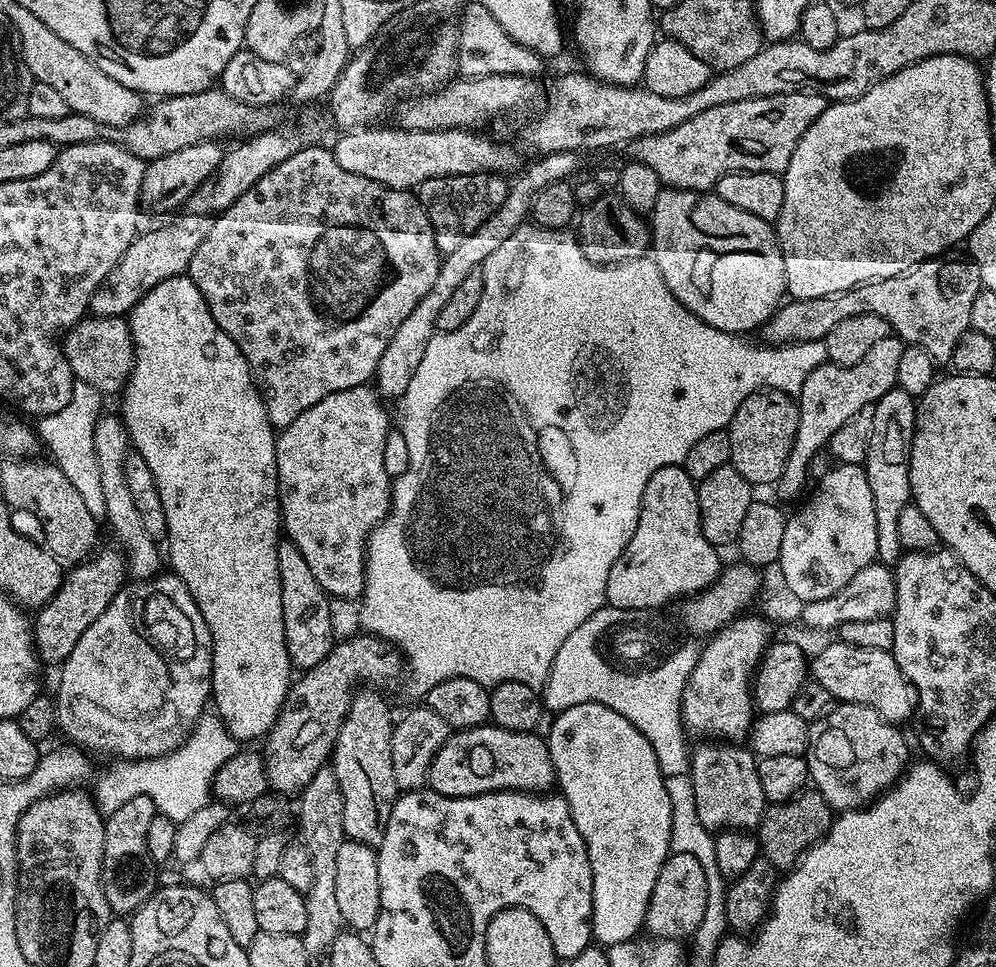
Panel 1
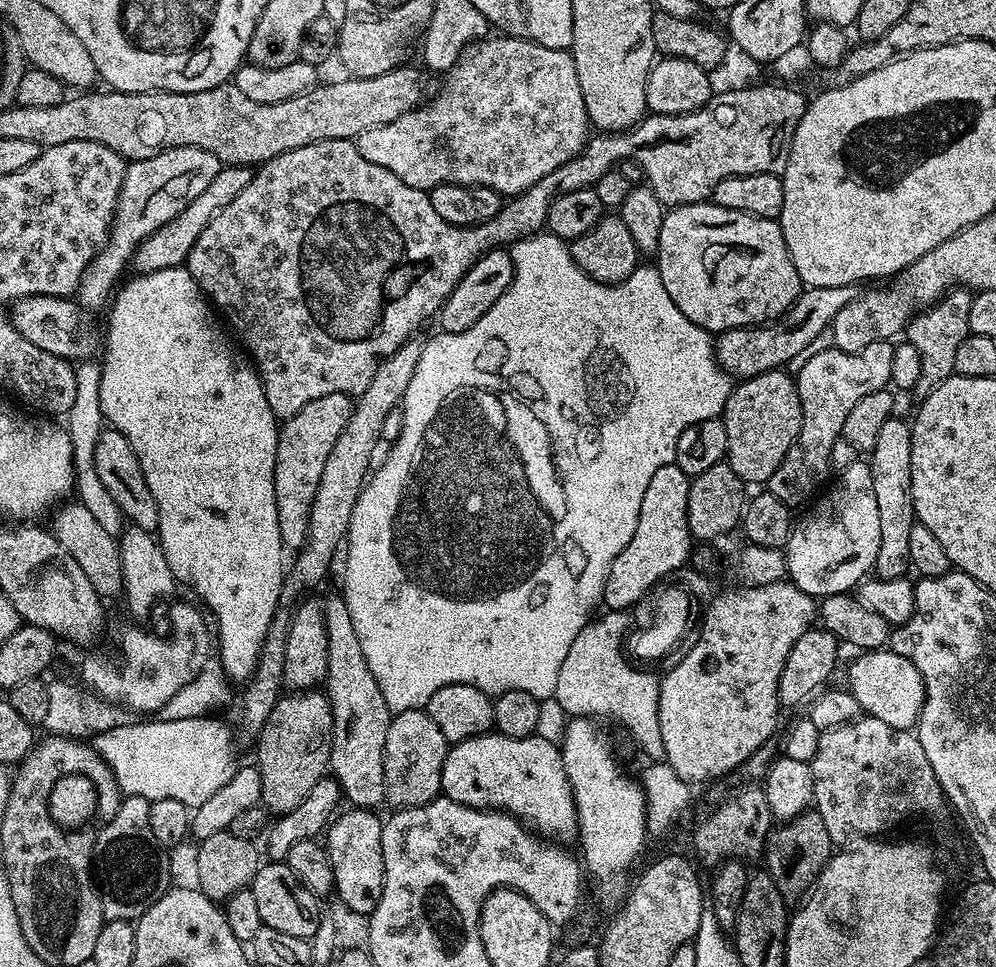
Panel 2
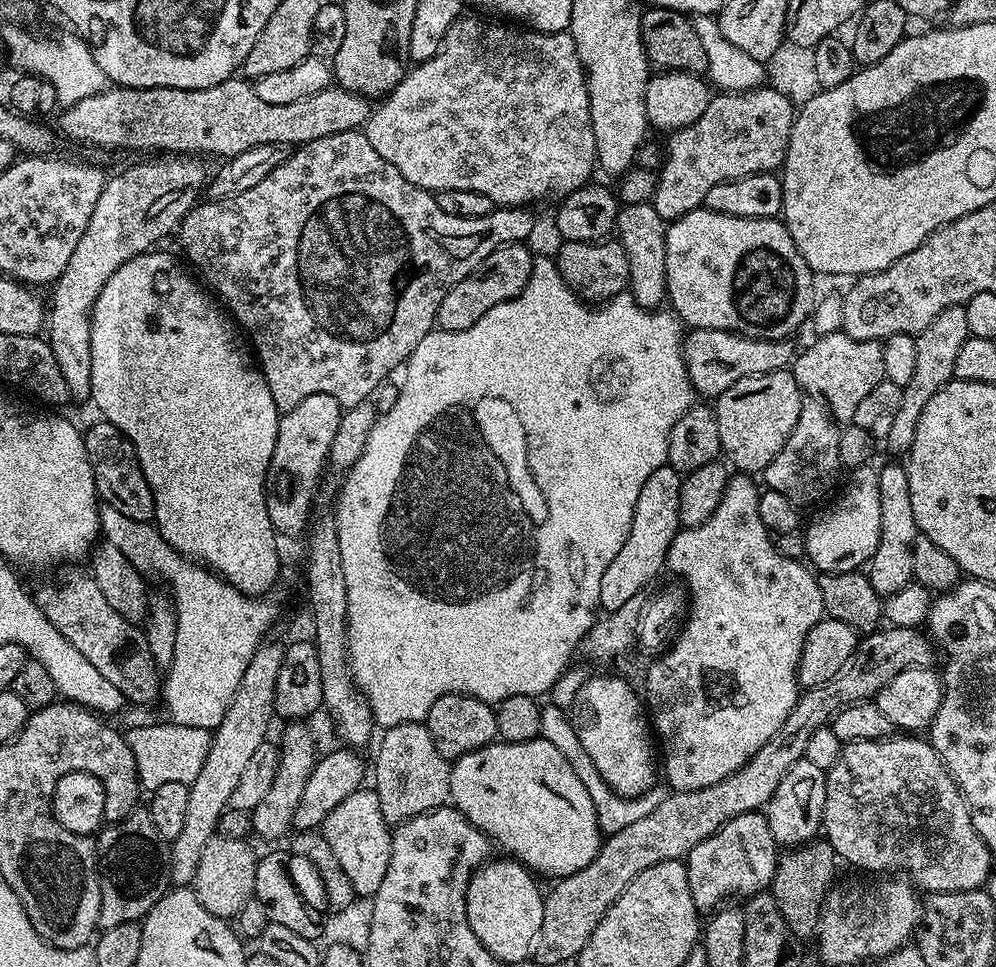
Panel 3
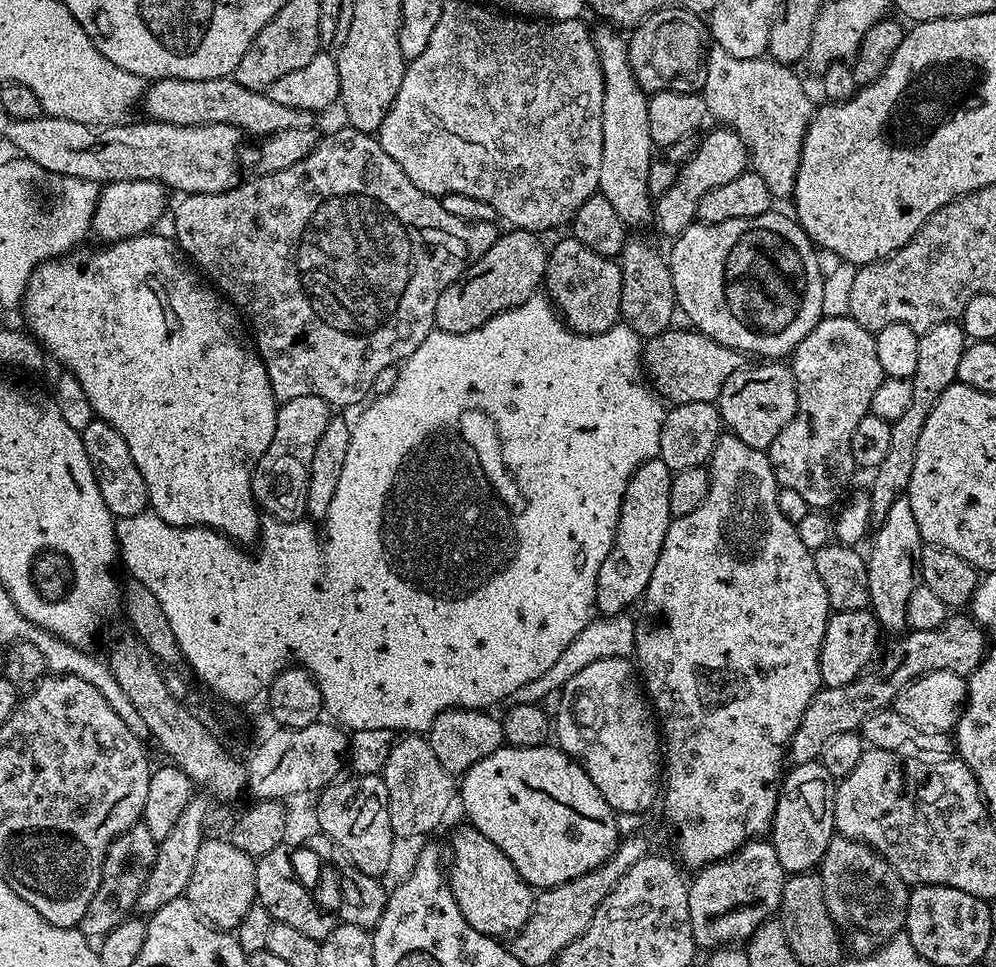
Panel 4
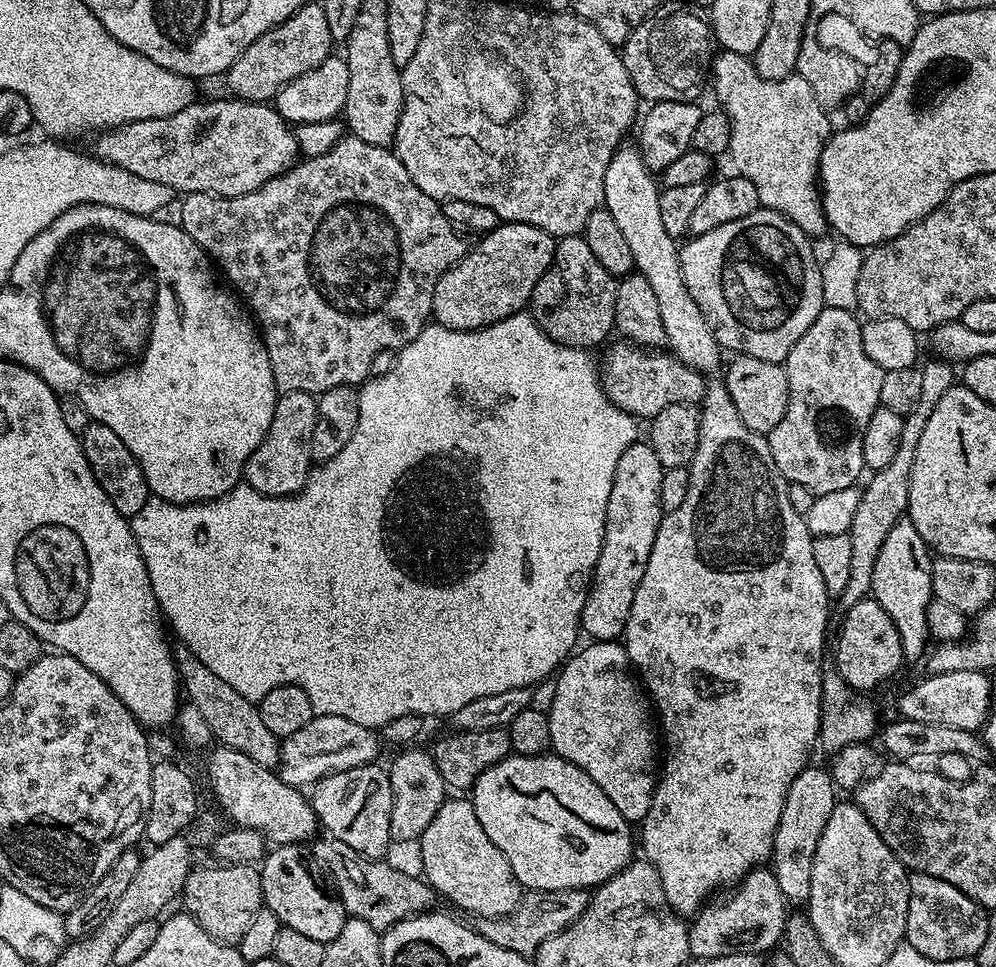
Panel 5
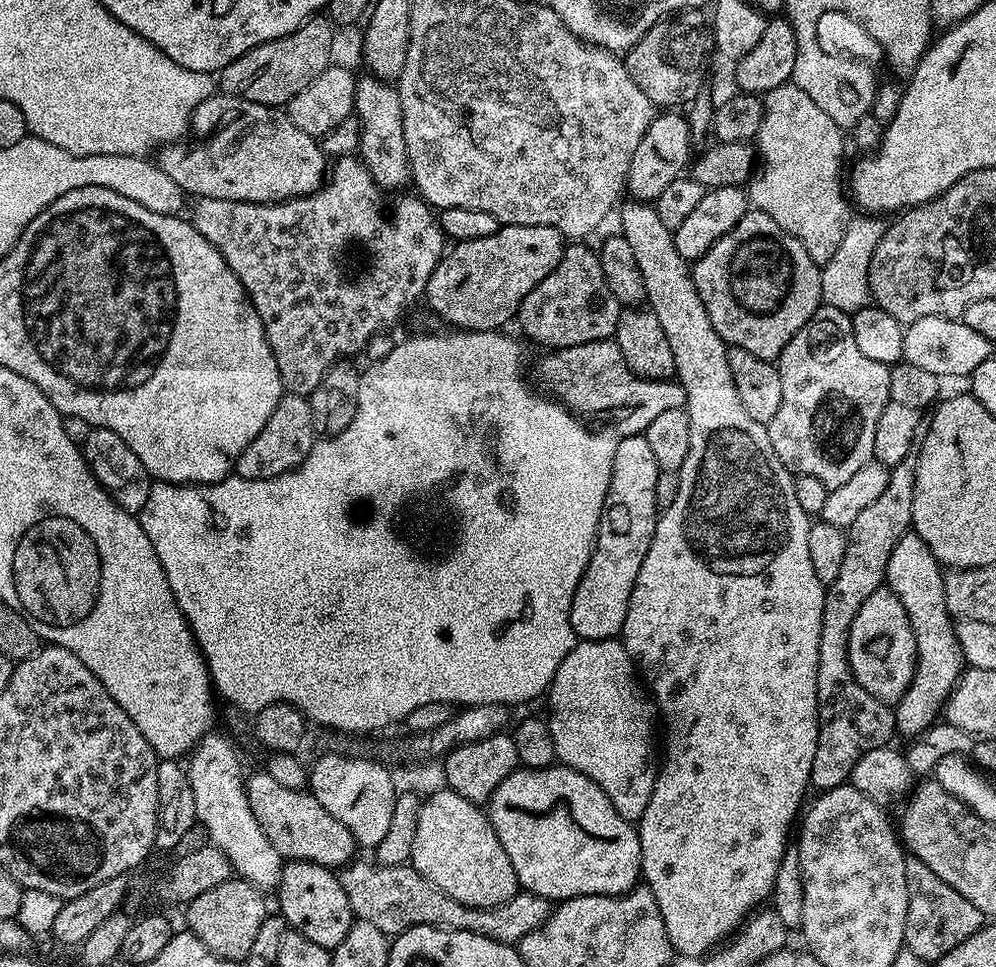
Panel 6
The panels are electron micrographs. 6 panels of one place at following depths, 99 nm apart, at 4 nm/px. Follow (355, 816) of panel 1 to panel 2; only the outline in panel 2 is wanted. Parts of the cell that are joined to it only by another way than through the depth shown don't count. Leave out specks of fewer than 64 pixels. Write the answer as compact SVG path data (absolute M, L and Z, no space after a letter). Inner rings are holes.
M336 594L332 596L329 600L325 599L323 601L324 606L324 621L326 622L326 644L328 646L328 679L326 681L326 695L330 706L332 707L332 758L330 761L330 772L333 777L335 777L337 783L340 785L340 791L342 793L343 799L345 801L349 800L349 805L366 808L369 810L379 809L379 804L383 805L385 803L384 799L384 751L386 750L386 730L390 730L390 722L392 721L393 712L386 706L386 698L382 698L382 690L378 690L378 682L374 682L374 674L370 674L370 662L366 662L366 654L362 654L362 642L358 642L358 630L354 630L354 622L350 622L350 610L348 609L348 603L345 602L343 595Z

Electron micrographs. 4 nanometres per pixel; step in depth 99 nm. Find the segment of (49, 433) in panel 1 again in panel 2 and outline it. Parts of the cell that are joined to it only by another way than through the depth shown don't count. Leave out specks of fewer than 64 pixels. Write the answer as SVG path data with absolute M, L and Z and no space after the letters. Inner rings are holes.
M84 362L76 368L78 394L74 397L74 406L66 417L66 427L74 450L74 470L76 471L74 496L82 506L86 506L86 510L90 510L90 515L106 529L106 534L119 537L126 527L124 515L118 510L114 498L106 494L102 486L102 478L98 478L94 466L96 443L100 437L102 425L105 423L105 418L100 413L100 368L94 365L95 363L92 362Z

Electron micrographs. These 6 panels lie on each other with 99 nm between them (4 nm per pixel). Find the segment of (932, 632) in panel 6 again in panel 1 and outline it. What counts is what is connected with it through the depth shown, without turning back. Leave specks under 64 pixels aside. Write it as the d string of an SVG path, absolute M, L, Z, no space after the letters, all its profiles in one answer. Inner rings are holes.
M897 386L891 388L886 394L882 394L882 398L871 407L874 426L870 430L870 446L866 450L866 458L862 467L870 482L870 494L874 494L874 526L878 526L876 560L889 566L895 566L902 555L902 549L898 542L898 514L902 514L902 510L912 500L908 463L910 462L914 430L916 429L916 405L917 401L910 394L906 394L906 390Z

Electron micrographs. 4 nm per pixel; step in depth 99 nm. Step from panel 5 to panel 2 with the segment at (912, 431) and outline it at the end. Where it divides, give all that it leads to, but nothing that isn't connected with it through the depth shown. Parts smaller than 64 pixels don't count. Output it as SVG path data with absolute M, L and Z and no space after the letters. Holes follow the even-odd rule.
M955 287L944 293L944 297L916 313L906 329L906 340L918 350L918 359L922 361L922 374L918 378L914 392L917 397L930 395L942 381L954 374L954 358L958 345L970 335L968 315L973 293L967 288Z

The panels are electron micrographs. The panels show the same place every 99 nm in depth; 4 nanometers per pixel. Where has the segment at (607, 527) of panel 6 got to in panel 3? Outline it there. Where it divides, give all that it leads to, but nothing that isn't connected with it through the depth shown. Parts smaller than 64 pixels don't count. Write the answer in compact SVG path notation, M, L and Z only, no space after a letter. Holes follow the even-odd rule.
M665 466L654 470L654 474L650 474L650 478L646 478L646 483L642 485L642 491L638 493L638 502L634 506L634 518L630 526L630 534L626 538L622 550L618 550L618 554L614 554L614 562L610 562L610 566L606 566L606 574L602 574L602 590L600 591L599 607L605 613L614 612L619 607L624 606L634 595L645 591L650 585L648 583L660 571L662 573L665 571L668 563L670 542L674 542L677 532L682 527L680 515L678 514L681 479L681 473L675 472L673 468Z

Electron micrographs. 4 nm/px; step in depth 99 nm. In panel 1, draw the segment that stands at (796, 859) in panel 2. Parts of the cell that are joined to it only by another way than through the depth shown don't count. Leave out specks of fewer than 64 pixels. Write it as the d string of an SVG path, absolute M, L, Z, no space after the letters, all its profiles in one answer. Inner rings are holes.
M801 790L781 804L768 804L758 829L763 859L770 861L777 870L795 868L800 857L828 833L833 819L834 809L826 802L826 798L822 798L822 794L815 790Z

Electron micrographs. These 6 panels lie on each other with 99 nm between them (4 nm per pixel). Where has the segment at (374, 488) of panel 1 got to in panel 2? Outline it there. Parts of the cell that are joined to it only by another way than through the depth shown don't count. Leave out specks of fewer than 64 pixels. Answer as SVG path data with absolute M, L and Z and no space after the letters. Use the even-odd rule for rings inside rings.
M325 394L323 398L314 398L314 402L306 402L298 414L279 425L278 454L274 462L274 498L278 502L278 530L285 549L299 550L308 537L308 515L322 478L322 466L326 466L330 450L334 450L334 442L338 442L338 436L350 418L353 403L353 397L346 394Z

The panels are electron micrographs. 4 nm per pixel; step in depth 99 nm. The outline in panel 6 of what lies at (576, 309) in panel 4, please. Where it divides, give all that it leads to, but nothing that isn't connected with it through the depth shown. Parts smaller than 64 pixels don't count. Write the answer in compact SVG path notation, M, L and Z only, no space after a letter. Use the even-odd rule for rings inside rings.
M569 243L558 266L554 266L554 270L550 270L550 274L546 274L546 278L542 278L542 282L538 282L538 286L534 286L534 290L530 290L526 298L522 298L522 306L516 311L515 319L520 320L521 330L534 343L541 344L541 349L555 350L582 346L586 342L607 340L616 335L622 305L614 298L614 294L610 294L610 286L606 286L606 274L602 274L599 251L595 247L587 248L584 244L587 243Z

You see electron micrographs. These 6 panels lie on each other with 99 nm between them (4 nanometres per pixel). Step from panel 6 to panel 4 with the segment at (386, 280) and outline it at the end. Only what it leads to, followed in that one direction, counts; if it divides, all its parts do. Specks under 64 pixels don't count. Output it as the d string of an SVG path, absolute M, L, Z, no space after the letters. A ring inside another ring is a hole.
M341 126L337 132L321 138L313 152L307 154L306 158L302 158L302 162L295 166L278 170L278 174L256 174L253 177L253 180L245 179L235 188L225 192L194 192L181 195L180 205L172 216L172 228L176 231L174 239L179 251L205 277L208 275L207 279L242 313L254 337L254 347L260 353L261 362L266 366L266 374L270 378L272 393L276 395L277 401L317 396L337 409L348 408L351 404L363 405L369 399L374 378L386 367L399 365L407 360L410 354L414 354L414 350L418 350L418 346L422 346L422 342L426 342L426 338L436 328L436 307L440 289L445 284L454 283L465 268L478 262L478 258L482 258L482 254L486 254L490 246L494 246L498 235L497 225L493 222L454 218L454 214L448 213L440 205L437 197L418 190L418 186L414 186L414 182L406 178L406 170L402 170L402 166L398 166L398 162L394 162L394 158L390 158L386 150L382 150L375 135L359 132L347 126Z

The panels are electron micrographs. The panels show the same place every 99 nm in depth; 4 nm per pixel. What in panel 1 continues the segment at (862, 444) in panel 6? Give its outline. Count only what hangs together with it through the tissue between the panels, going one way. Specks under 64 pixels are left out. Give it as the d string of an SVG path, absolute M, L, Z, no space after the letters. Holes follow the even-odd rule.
M895 334L882 338L877 342L854 366L838 366L821 362L816 369L802 382L802 390L798 393L798 434L794 434L794 446L790 450L790 458L786 458L786 470L776 479L774 491L775 499L799 501L805 495L804 487L810 484L808 471L810 460L814 454L827 449L830 438L842 427L858 410L871 408L876 401L882 398L891 388L897 387L898 361L902 359L902 350L906 347L903 340ZM804 492L804 493L803 493ZM801 495L801 496L800 496ZM800 496L800 497L799 497Z

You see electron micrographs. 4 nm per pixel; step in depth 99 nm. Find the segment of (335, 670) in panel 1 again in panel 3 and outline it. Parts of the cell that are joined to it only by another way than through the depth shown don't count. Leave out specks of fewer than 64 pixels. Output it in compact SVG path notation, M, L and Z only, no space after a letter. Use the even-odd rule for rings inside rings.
M292 722L287 725L288 729L281 734L281 741L279 740L282 751L280 761L276 763L276 779L272 781L270 790L266 790L262 802L258 802L258 806L254 806L251 810L252 832L260 835L264 840L276 840L284 835L287 837L293 831L295 811L298 810L298 804L302 802L302 792L318 759L316 740L312 737L308 726L304 722Z

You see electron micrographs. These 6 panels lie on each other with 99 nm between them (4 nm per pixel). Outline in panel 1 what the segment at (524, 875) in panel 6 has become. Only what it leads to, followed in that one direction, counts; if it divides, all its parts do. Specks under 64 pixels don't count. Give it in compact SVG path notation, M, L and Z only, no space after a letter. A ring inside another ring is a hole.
M489 722L480 728L453 731L433 758L426 784L431 791L443 796L477 796L487 792L507 792L509 790L542 794L551 789L548 787L556 784L556 771L550 762L550 750L545 737L537 735L536 732L502 730Z

